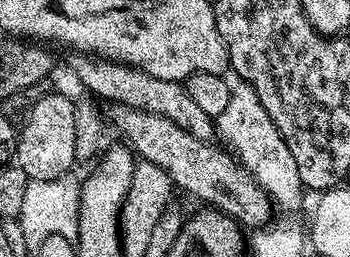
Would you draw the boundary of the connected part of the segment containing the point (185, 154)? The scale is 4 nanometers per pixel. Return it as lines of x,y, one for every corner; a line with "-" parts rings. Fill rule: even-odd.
121,108
116,112
117,130
126,138
122,139
129,149
138,159
154,162
163,168
171,176
178,191
189,190
190,196
198,198
201,204
224,210
237,219
238,223
246,227
249,225
249,228
260,228
270,221
269,213
275,210
274,203
228,149
199,140
191,136
191,132
183,132
179,124
171,124
171,120
146,110

